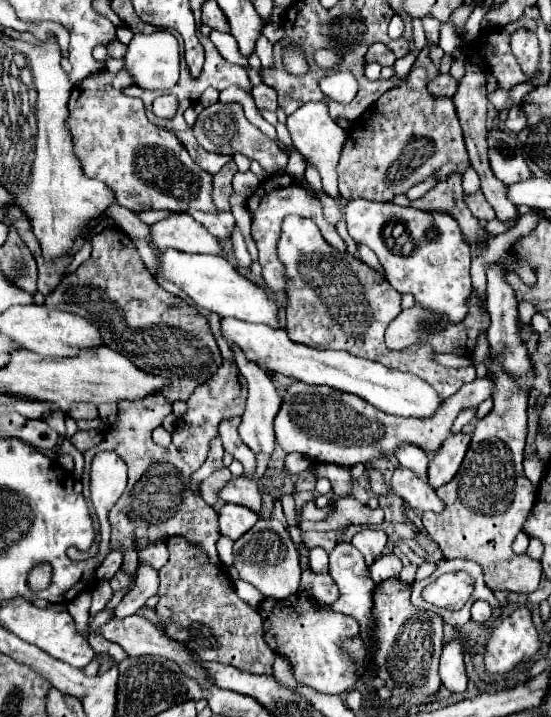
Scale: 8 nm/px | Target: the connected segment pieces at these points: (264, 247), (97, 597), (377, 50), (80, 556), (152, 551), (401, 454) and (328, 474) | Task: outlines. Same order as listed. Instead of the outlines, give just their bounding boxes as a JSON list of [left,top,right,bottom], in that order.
[[248,174,346,294],[90,582,114,614],[366,42,396,66],[67,508,100,561],[138,540,168,570],[396,442,428,478],[312,464,354,496]]

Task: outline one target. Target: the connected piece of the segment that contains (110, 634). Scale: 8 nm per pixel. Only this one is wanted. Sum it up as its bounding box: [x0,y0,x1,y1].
[98,616,212,686]

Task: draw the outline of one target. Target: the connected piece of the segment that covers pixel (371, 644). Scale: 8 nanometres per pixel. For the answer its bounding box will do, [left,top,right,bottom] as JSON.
[330,542,376,676]

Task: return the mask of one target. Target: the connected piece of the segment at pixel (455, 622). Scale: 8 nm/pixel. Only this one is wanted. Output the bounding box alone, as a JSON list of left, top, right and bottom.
[429,602,470,628]

